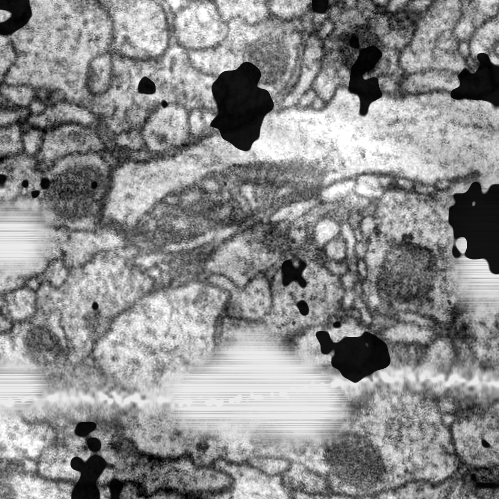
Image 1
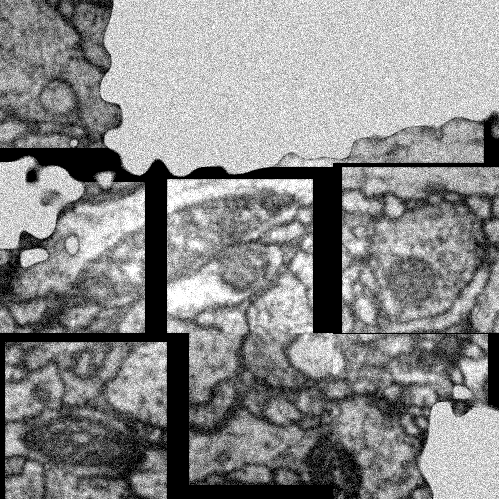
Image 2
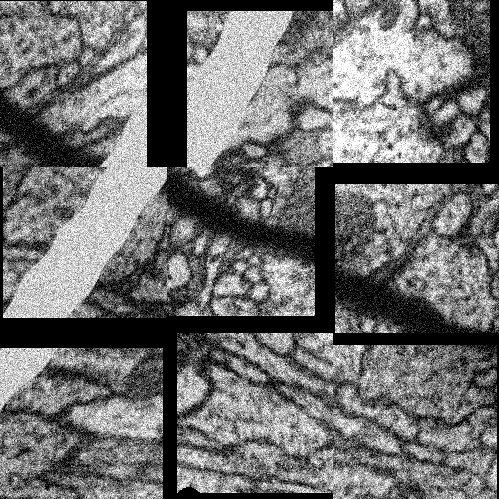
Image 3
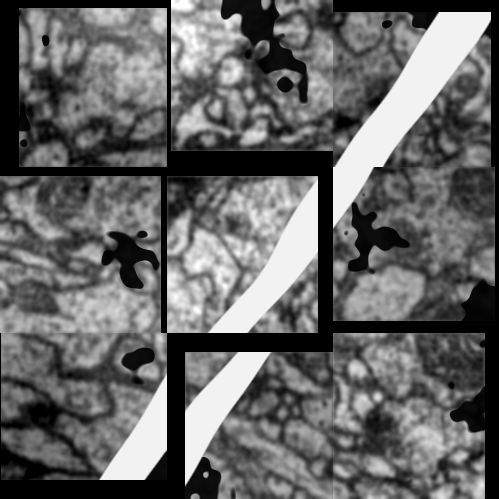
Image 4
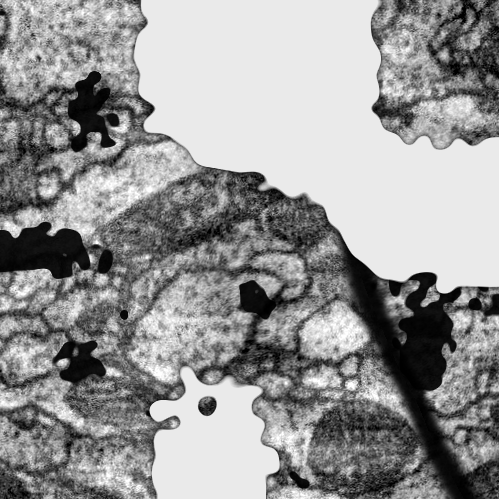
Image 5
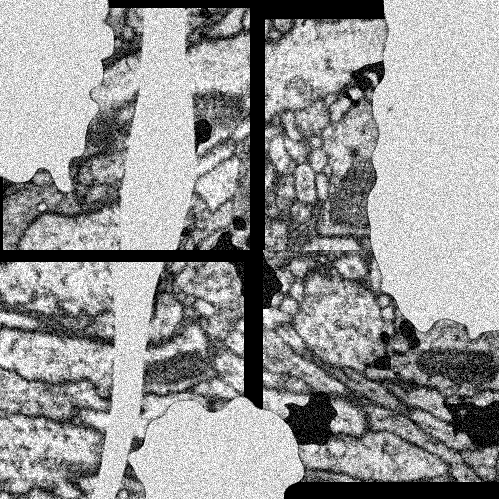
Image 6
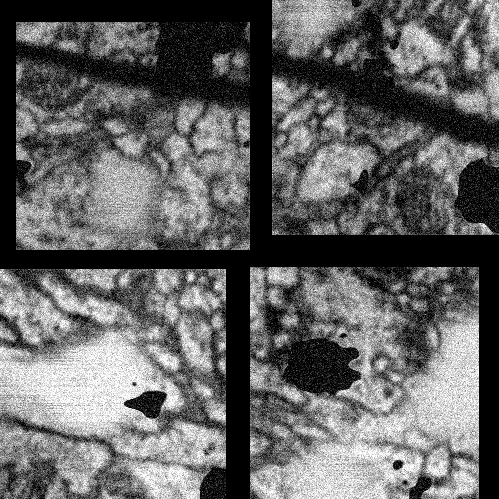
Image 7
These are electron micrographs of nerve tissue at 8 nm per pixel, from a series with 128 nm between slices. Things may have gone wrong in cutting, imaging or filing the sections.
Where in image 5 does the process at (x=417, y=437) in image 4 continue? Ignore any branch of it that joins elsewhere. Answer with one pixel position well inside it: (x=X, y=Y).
(x=483, y=487)

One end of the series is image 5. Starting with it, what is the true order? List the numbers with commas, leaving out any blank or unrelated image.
5, 2, 1, 6, 3, 7, 4

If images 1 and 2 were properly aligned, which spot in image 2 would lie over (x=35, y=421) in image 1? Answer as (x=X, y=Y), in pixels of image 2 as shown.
(x=15, y=470)

